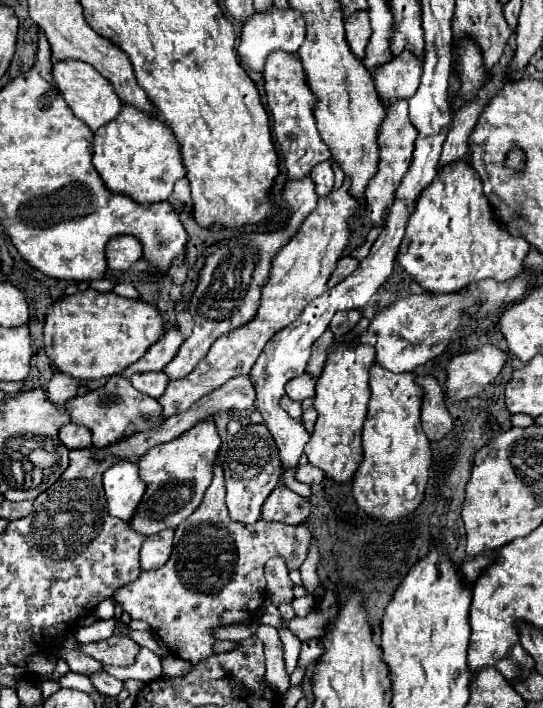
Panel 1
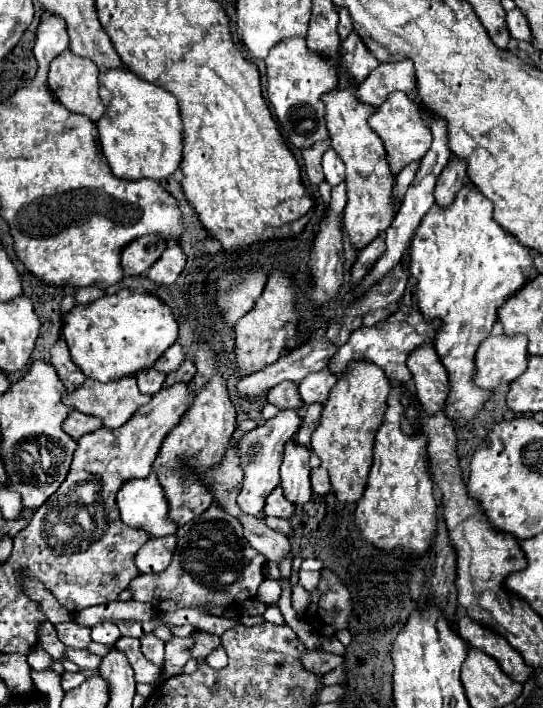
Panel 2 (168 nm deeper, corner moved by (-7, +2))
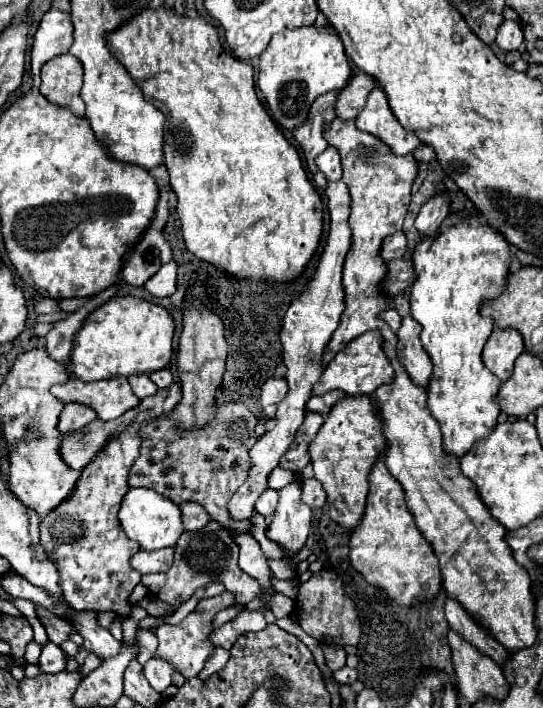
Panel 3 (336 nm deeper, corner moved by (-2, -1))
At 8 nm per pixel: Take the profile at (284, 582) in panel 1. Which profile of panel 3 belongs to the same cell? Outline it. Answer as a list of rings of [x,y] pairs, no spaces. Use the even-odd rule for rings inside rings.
[[[244,403],[218,405],[212,421],[208,421],[204,427],[192,429],[178,429],[178,423],[172,417],[162,415],[138,431],[142,445],[138,459],[130,469],[128,485],[162,493],[176,505],[194,501],[202,505],[206,513],[222,527],[248,533],[250,521],[232,521],[228,515],[228,501],[248,477],[248,451],[258,441],[254,433],[256,425],[256,415]]]

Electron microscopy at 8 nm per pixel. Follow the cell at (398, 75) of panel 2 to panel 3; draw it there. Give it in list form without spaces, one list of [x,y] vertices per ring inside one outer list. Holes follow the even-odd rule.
[[[356,71],[352,81],[338,93],[336,117],[356,119],[358,109],[364,107],[368,93],[374,89],[374,79],[362,71]]]

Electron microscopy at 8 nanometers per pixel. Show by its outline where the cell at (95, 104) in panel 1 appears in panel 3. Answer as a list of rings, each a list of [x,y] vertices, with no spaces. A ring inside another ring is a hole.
[[[58,55],[42,67],[40,93],[62,107],[72,109],[76,115],[84,115],[84,101],[80,99],[82,89],[82,65],[70,55]]]

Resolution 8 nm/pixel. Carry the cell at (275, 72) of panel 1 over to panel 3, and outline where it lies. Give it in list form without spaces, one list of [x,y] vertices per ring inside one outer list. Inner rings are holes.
[[[302,27],[284,29],[274,35],[260,55],[258,87],[266,97],[272,119],[282,129],[296,129],[308,117],[310,105],[316,97],[328,91],[340,91],[352,77],[352,63],[344,53],[344,45],[332,27]]]

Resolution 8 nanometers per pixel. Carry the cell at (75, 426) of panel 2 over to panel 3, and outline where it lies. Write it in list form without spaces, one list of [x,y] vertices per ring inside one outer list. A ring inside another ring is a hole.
[[[66,403],[60,413],[58,431],[60,433],[78,431],[78,429],[84,429],[88,423],[92,423],[94,419],[96,419],[94,409],[90,409],[86,405],[78,405],[78,403]]]

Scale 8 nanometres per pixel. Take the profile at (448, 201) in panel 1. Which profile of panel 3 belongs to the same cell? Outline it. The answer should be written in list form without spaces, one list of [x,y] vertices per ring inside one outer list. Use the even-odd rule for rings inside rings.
[[[458,213],[458,215],[448,215],[448,217],[444,219],[444,225],[440,227],[440,231],[438,231],[436,237],[424,237],[424,239],[416,245],[414,255],[412,255],[412,261],[414,261],[414,267],[416,267],[418,279],[416,279],[416,283],[412,285],[410,315],[422,325],[420,341],[422,341],[422,345],[424,345],[426,353],[428,353],[430,359],[432,359],[432,375],[430,375],[430,381],[428,381],[428,409],[430,409],[432,417],[440,423],[442,437],[444,437],[444,439],[442,439],[442,441],[444,441],[444,451],[446,451],[448,455],[454,455],[454,457],[460,459],[462,455],[466,455],[466,453],[474,447],[476,441],[486,439],[486,437],[490,435],[490,431],[492,431],[494,425],[496,425],[496,417],[500,415],[500,405],[496,403],[496,393],[498,393],[498,389],[500,389],[500,379],[494,377],[494,373],[490,373],[490,371],[486,369],[486,365],[482,363],[482,349],[484,349],[484,345],[486,345],[486,341],[488,341],[488,337],[490,337],[490,333],[492,333],[492,329],[494,329],[494,321],[490,321],[488,317],[482,317],[482,315],[480,315],[480,301],[490,301],[490,299],[498,297],[498,293],[502,293],[502,289],[504,289],[504,285],[506,285],[508,269],[510,269],[510,249],[508,249],[506,239],[504,239],[500,233],[496,233],[492,227],[484,227],[484,225],[478,221],[478,215],[470,213],[470,217],[462,217],[462,213]]]

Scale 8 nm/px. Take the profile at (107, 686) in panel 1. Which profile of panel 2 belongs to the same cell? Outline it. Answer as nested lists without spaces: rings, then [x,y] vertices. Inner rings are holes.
[[[65,650],[65,656],[69,660],[73,660],[81,670],[89,670],[89,672],[99,672],[99,662],[101,658],[91,654],[89,650]]]

